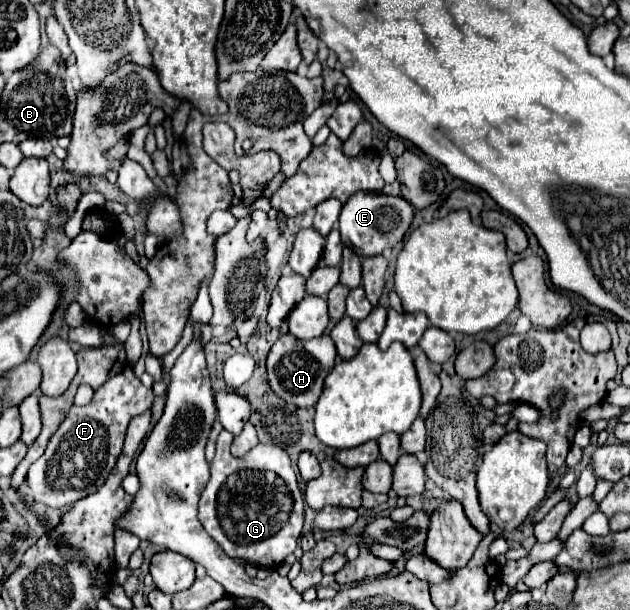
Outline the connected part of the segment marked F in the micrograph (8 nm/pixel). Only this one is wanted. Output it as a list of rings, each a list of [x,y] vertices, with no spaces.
[[[127,368],[125,372],[109,378],[105,386],[97,388],[87,406],[73,406],[59,430],[51,436],[45,454],[33,462],[27,472],[27,486],[35,502],[49,508],[69,508],[77,500],[97,492],[105,484],[105,478],[113,470],[123,450],[127,424],[131,418],[145,414],[151,404],[151,388],[143,386],[141,380],[135,378],[133,370]]]

